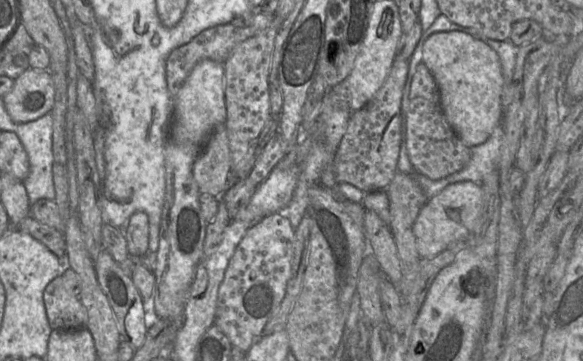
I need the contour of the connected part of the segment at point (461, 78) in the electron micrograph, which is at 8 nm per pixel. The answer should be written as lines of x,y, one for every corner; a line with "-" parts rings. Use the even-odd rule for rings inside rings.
462,31
430,35
423,44
422,61
432,73
450,127
468,148
484,143
502,120
503,76
497,53
482,40

